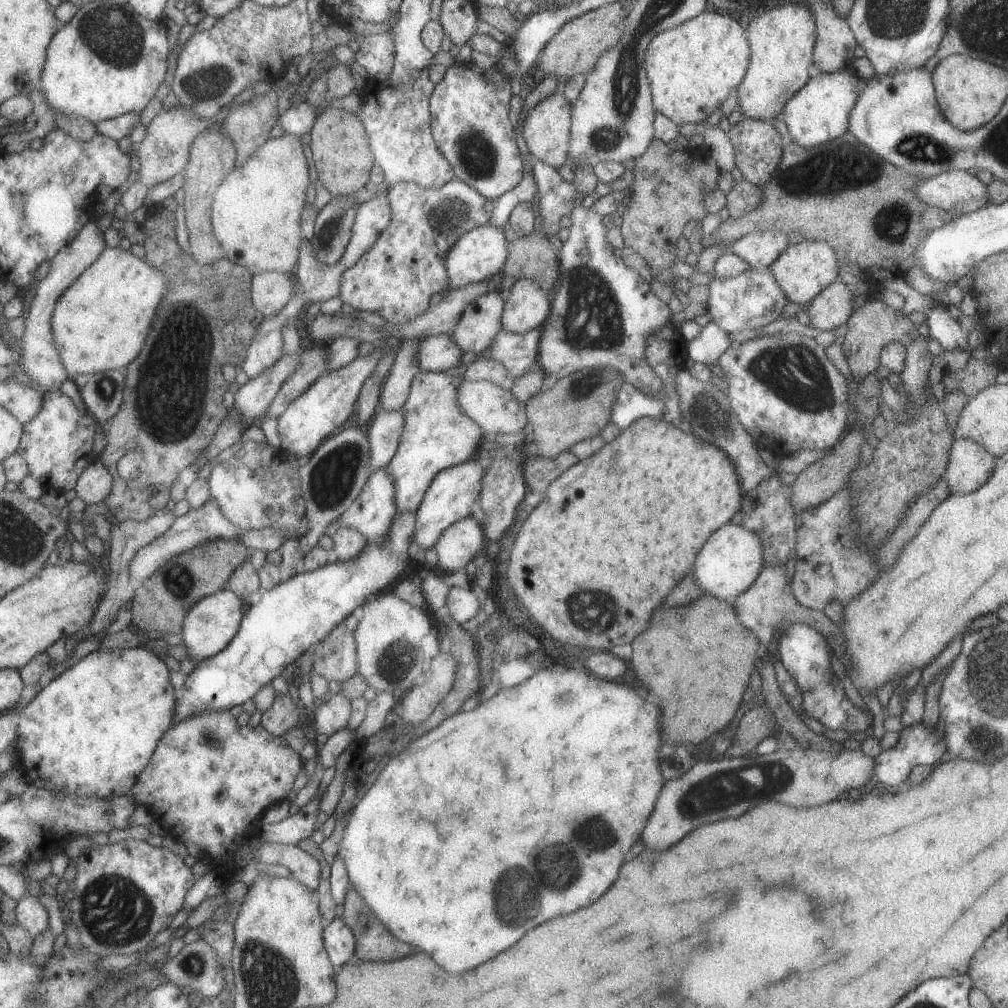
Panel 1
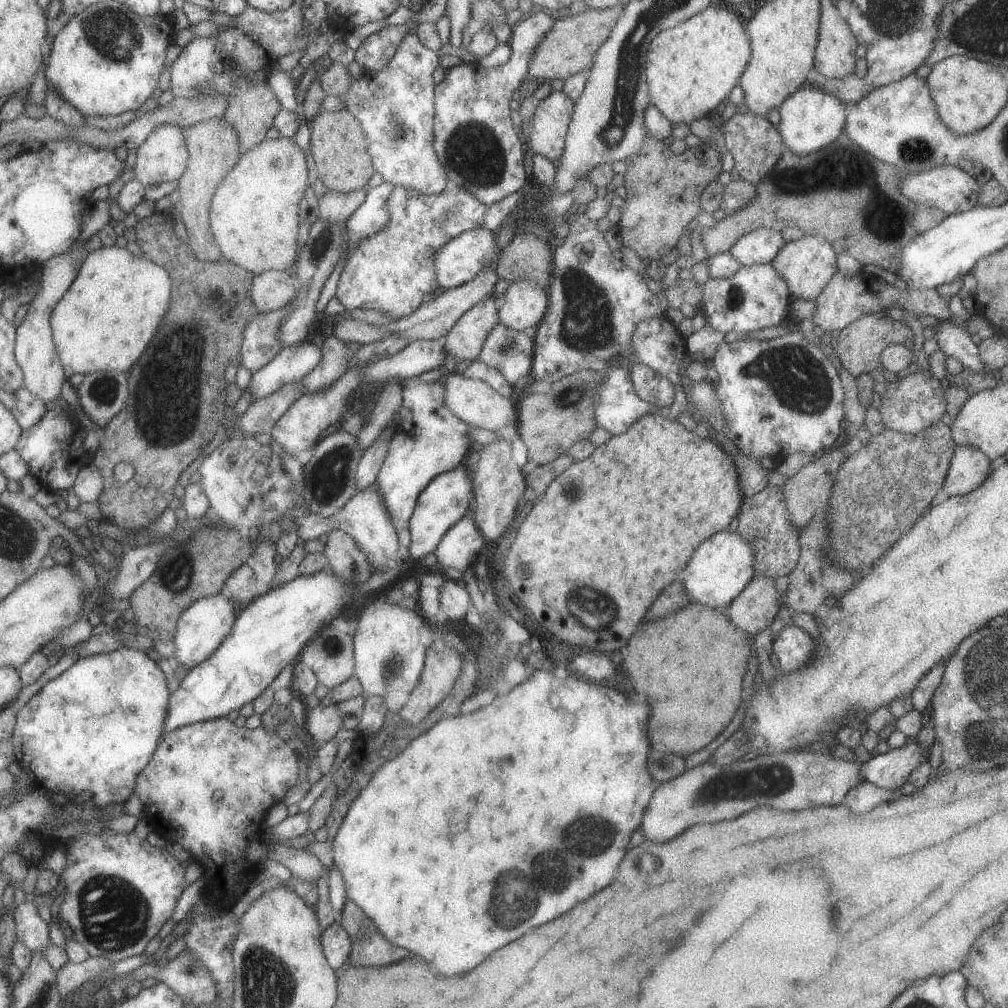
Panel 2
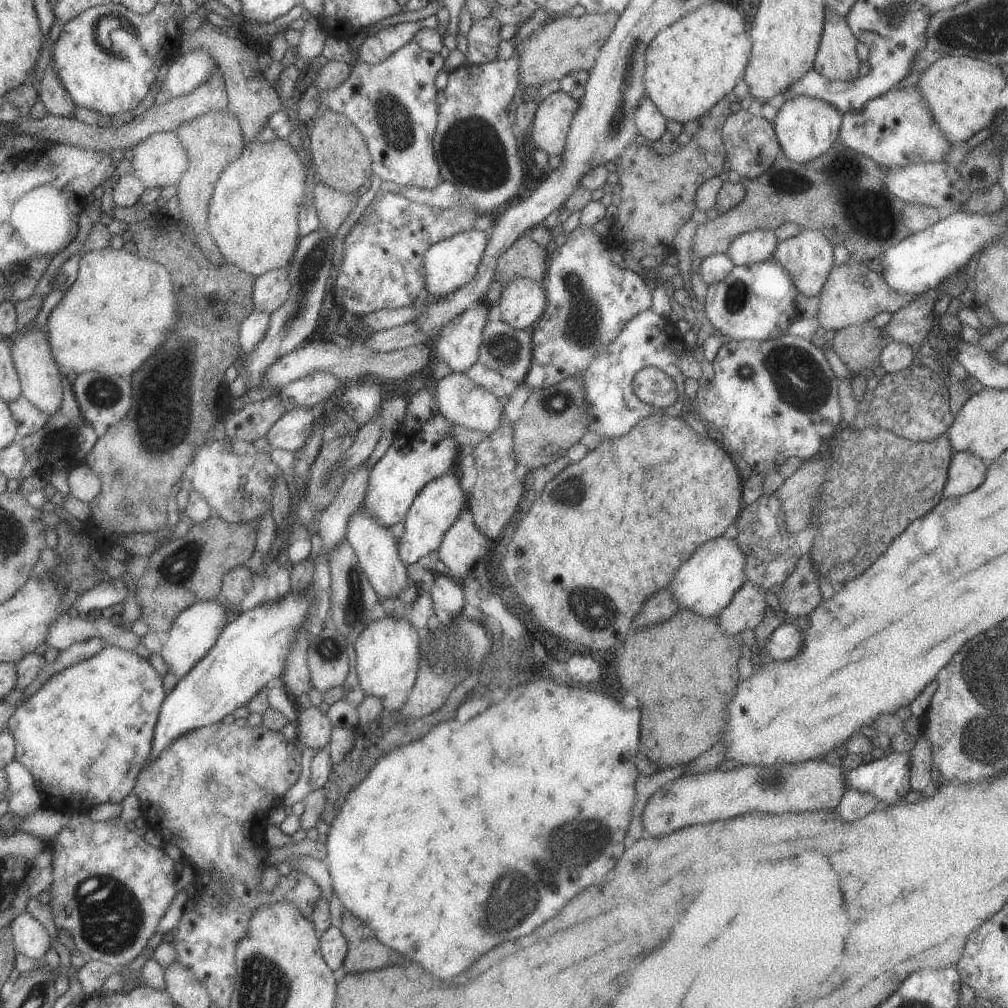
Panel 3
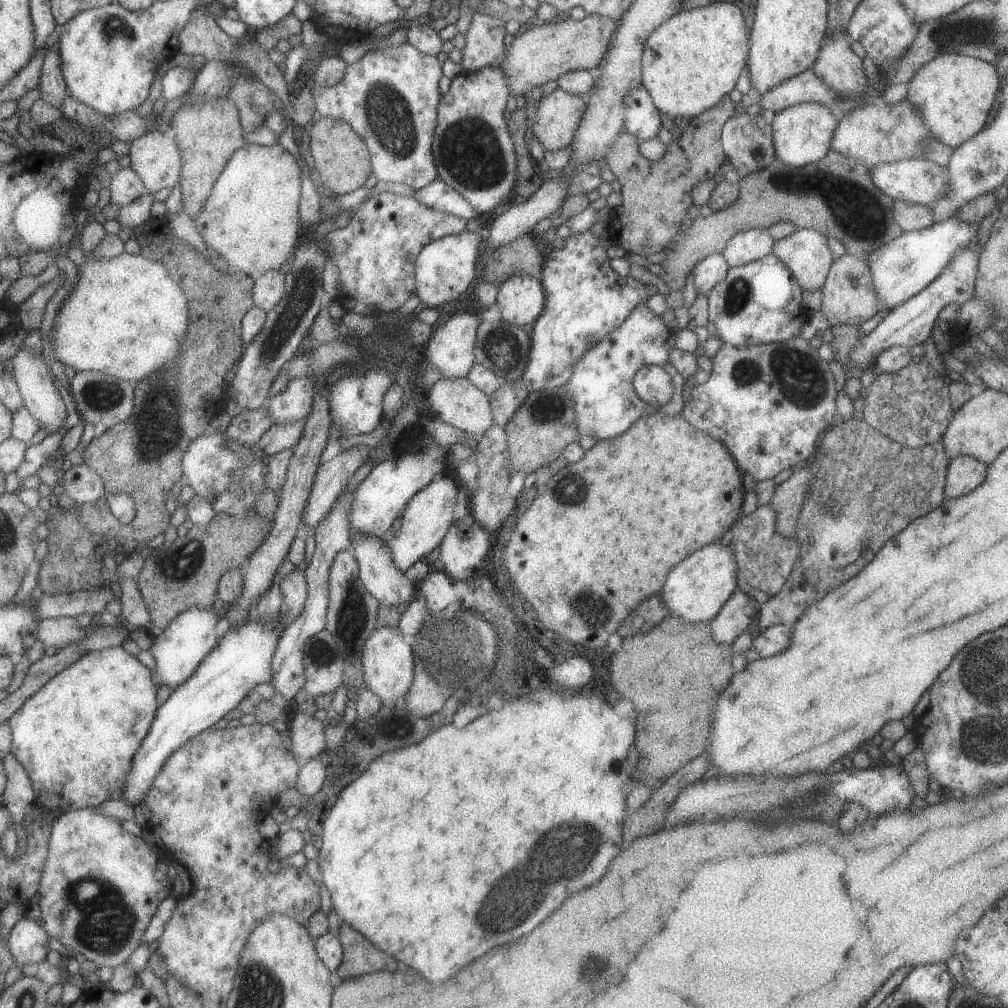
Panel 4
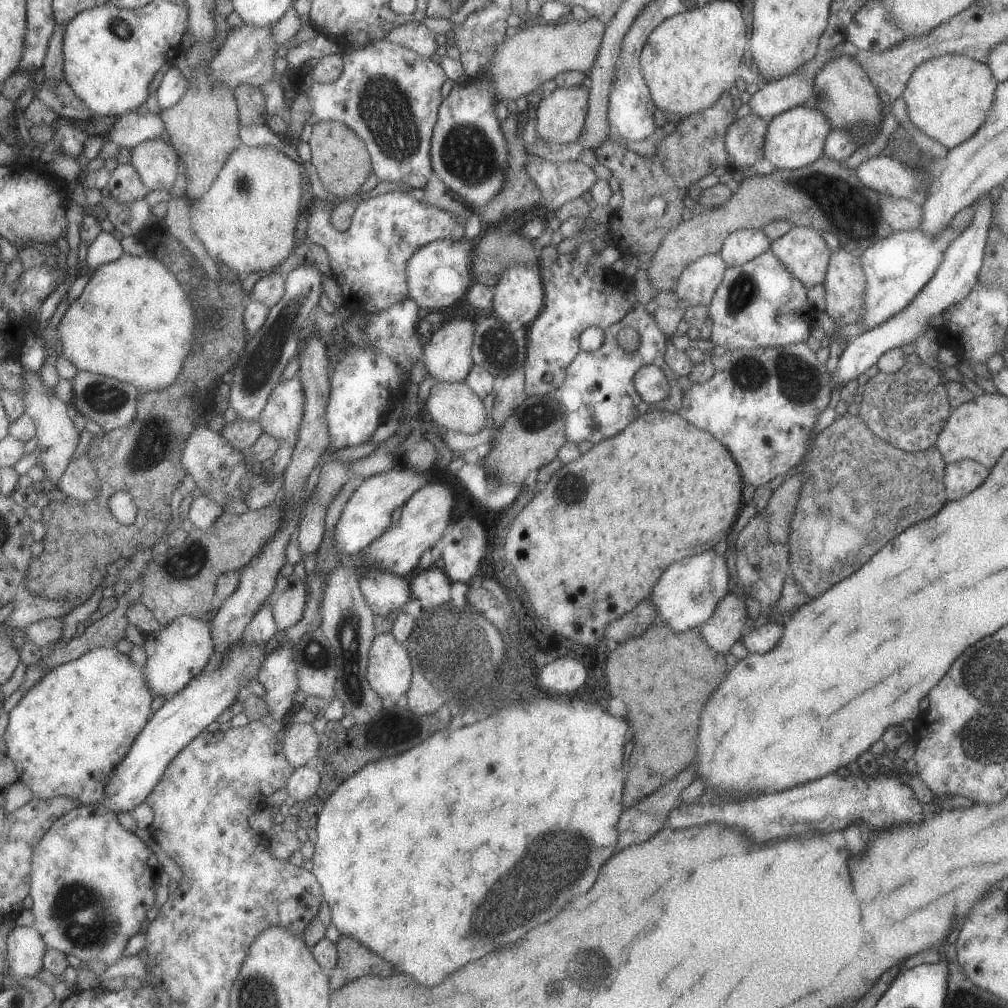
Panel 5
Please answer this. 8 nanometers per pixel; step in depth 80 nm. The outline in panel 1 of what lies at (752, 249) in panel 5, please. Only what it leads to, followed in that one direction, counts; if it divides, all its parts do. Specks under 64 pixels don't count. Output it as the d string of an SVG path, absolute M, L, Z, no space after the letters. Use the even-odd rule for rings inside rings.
M780 230L759 231L740 236L726 248L750 267L768 267L788 244L787 234Z

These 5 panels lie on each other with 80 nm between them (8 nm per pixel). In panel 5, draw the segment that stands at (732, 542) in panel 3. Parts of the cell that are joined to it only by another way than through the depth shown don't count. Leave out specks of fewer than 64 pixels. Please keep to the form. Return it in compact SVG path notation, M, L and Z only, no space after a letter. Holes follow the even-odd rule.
M708 549L697 556L673 562L669 568L664 569L649 598L657 611L658 621L669 625L670 630L682 633L711 618L716 604L728 593L727 582L729 575L724 556Z

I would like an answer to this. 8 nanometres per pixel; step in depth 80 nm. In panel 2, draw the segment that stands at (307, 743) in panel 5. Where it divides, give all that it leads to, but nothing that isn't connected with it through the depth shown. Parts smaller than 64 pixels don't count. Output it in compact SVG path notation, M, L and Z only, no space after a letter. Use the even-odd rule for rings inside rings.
M331 702L328 706L317 705L315 708L306 709L305 730L313 743L323 744L331 740L340 728L341 714Z

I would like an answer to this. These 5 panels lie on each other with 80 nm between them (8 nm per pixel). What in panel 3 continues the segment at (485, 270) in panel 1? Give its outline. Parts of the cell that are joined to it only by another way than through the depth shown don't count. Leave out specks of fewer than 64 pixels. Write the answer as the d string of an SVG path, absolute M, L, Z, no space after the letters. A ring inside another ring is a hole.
M471 229L461 231L429 246L422 256L422 266L426 274L424 278L425 290L430 296L433 296L433 299L444 297L469 282L478 269L486 244L487 236L485 233Z

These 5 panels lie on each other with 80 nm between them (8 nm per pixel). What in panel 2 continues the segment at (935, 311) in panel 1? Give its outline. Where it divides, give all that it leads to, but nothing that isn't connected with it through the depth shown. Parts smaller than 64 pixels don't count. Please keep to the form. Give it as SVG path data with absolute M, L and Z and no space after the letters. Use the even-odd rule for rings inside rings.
M938 320L937 325L933 327L933 330L935 330L934 339L938 343L938 346L943 354L945 354L946 356L955 357L957 360L959 360L959 362L961 362L963 368L968 368L973 372L983 371L984 373L986 373L987 371L989 371L994 377L998 378L997 372L991 371L980 361L977 352L977 346L973 344L970 334L967 333L965 329L960 328L957 325L953 325L951 321Z

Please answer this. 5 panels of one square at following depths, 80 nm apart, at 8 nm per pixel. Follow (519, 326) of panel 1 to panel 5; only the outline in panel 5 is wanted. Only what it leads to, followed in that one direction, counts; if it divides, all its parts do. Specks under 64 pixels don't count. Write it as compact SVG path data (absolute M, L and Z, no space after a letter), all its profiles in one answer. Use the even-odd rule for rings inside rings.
M509 265L493 287L493 314L514 326L529 326L542 311L542 280L531 267Z

